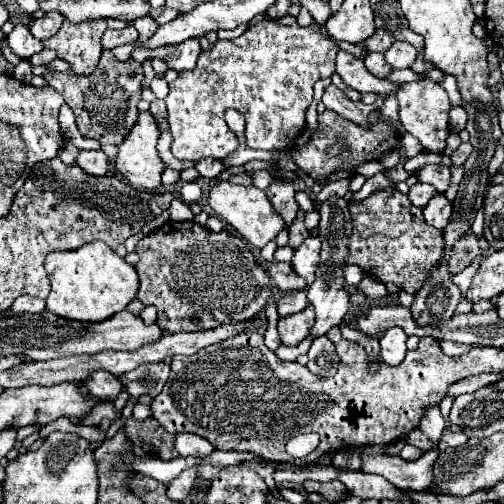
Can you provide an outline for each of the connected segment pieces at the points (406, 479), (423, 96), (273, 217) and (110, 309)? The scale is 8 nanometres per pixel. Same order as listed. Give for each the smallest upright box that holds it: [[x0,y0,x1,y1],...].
[[362,449,438,491],[394,79,450,153],[208,181,284,249],[46,241,138,321]]

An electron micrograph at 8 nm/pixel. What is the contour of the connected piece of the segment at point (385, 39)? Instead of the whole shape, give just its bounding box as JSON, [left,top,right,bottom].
[364,29,394,53]

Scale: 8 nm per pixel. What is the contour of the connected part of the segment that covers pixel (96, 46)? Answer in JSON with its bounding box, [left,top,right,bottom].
[44,19,106,73]

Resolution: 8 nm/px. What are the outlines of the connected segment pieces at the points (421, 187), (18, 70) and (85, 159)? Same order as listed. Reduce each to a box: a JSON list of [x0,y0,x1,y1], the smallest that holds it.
[[408,183,436,207],[14,59,32,83],[76,151,108,177]]

